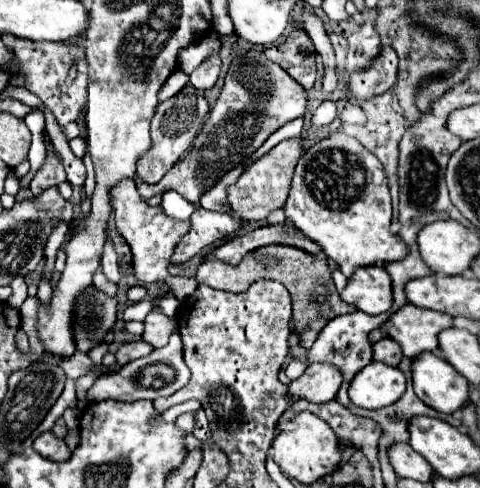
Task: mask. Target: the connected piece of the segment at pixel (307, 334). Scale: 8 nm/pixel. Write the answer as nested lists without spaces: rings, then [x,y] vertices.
[[[276,244],[262,246],[262,248],[248,252],[238,266],[224,266],[222,262],[214,260],[214,262],[200,264],[200,268],[196,272],[198,284],[208,284],[212,288],[228,290],[228,292],[244,292],[250,288],[252,282],[256,282],[260,278],[282,282],[288,288],[288,292],[292,296],[292,332],[298,334],[300,346],[306,350],[312,346],[312,340],[316,340],[316,332],[320,332],[320,328],[324,328],[324,324],[328,324],[328,320],[332,320],[340,314],[356,312],[356,306],[340,300],[338,290],[330,276],[328,260],[326,258],[318,260],[312,254],[300,252],[298,248],[292,248],[292,246],[276,246]]]

